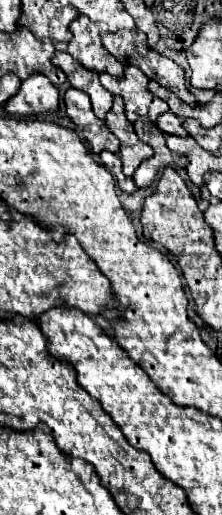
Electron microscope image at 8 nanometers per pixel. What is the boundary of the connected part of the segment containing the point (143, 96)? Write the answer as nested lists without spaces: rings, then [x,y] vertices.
[[[134,65],[126,67],[122,79],[116,79],[108,73],[100,73],[100,83],[104,85],[104,89],[124,99],[124,113],[126,119],[132,123],[142,115],[156,123],[158,115],[168,111],[168,105],[148,91],[148,81],[150,79]]]

